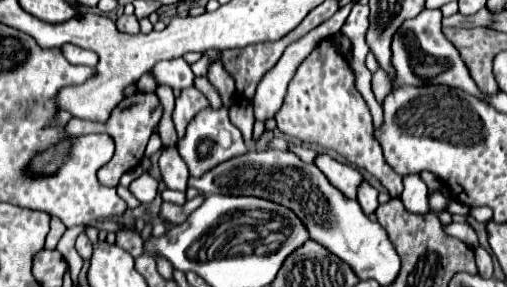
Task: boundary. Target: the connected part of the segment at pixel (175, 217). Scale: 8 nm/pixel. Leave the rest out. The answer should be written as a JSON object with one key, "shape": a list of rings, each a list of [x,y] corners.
{"shape":[[[199,194],[193,200],[187,200],[183,206],[177,206],[177,204],[171,204],[171,202],[163,202],[159,216],[163,220],[169,220],[171,224],[181,224],[195,208],[199,208],[203,204],[203,200],[205,200],[205,196]]]}

